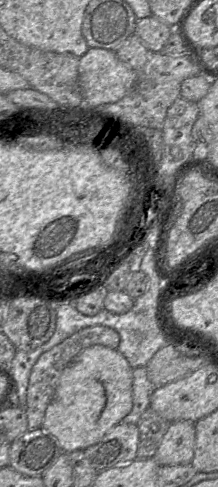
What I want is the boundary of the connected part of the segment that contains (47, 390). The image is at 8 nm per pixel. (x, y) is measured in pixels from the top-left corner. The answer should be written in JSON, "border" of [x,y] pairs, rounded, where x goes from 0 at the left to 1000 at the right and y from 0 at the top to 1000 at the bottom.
{"border":[[[436,667],[376,674],[280,704],[193,725],[142,758],[124,793],[115,846],[128,883],[193,879],[206,844],[239,821],[271,776],[298,754],[353,727],[385,715],[440,706],[537,717],[546,704],[550,688],[532,678],[477,667]]]}

